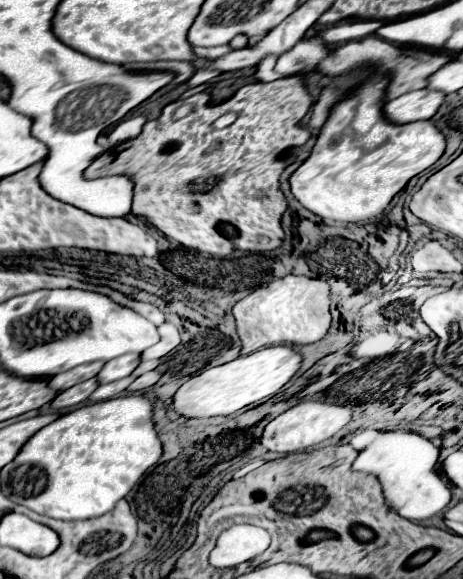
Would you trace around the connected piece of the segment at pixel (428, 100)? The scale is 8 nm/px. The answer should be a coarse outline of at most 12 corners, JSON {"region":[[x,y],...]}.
{"region":[[418,89],[388,101],[392,123],[412,123],[438,113],[446,93]]}

